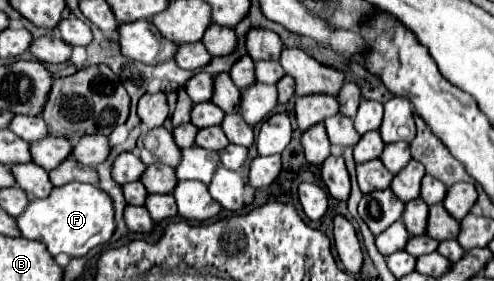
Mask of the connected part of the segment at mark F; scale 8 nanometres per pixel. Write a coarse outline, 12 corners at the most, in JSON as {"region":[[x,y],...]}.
{"region":[[54,186],[16,216],[24,238],[72,258],[108,242],[110,196]]}

